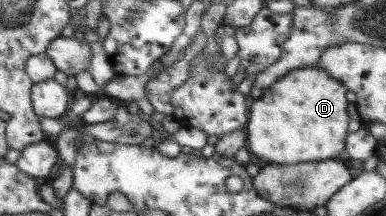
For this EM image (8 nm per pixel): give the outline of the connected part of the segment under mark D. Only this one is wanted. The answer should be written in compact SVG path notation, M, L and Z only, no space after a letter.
M316 66L297 67L276 79L256 101L248 103L246 148L258 164L295 164L312 160L341 160L346 126L346 89Z

